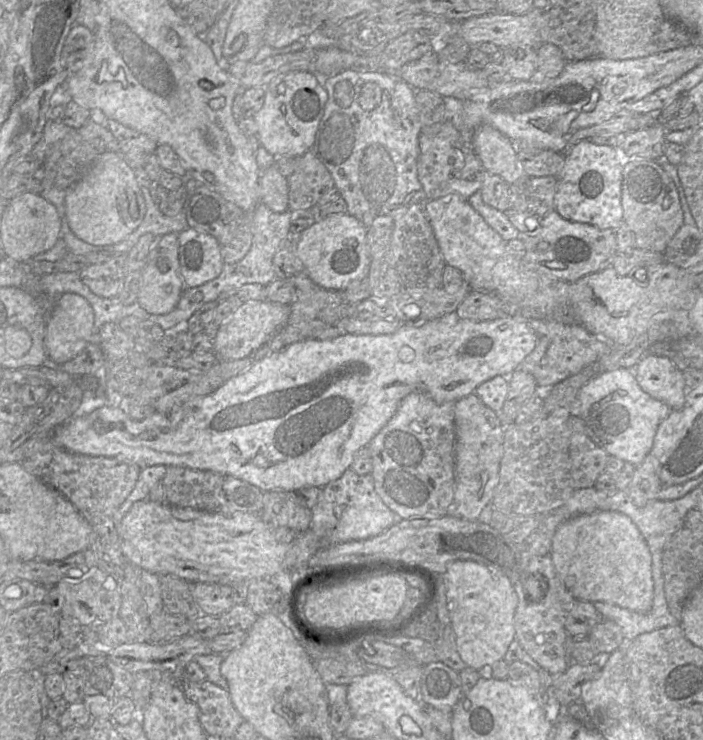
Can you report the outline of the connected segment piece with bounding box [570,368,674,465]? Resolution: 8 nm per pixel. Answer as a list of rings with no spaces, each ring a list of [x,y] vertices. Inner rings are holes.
[[[628,368],[598,373],[581,388],[570,405],[571,415],[585,422],[584,434],[611,456],[636,465],[642,464],[652,451],[660,424],[673,410],[643,391],[633,369]]]

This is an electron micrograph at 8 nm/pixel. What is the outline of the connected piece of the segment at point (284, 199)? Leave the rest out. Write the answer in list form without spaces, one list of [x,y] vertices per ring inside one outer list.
[[[273,165],[261,171],[259,178],[261,202],[276,213],[282,213],[289,209],[288,182]]]

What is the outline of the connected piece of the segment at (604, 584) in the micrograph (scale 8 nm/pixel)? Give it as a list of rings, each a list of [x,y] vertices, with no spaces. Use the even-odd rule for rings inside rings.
[[[597,511],[573,516],[557,529],[550,556],[566,588],[576,599],[613,603],[637,612],[651,609],[652,553],[639,528],[627,515]]]

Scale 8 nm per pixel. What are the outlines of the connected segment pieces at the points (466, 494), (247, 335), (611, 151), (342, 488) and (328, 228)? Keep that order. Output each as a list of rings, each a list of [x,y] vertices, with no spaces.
[[[472,393],[458,401],[455,405],[456,424],[456,490],[453,504],[453,516],[469,520],[477,520],[482,510],[491,503],[495,489],[499,483],[500,464],[504,454],[504,429],[497,412],[486,406],[482,400]]]
[[[247,301],[219,326],[214,339],[214,353],[219,361],[239,360],[251,356],[287,322],[290,305],[270,301]]]
[[[582,140],[567,148],[563,170],[557,176],[555,209],[566,220],[594,225],[600,229],[618,230],[626,226],[623,196],[626,190],[623,169],[630,158],[622,147]]]
[[[351,467],[347,469],[340,478],[323,487],[323,497],[311,512],[311,530],[317,536],[322,537],[323,545],[338,544],[378,536],[401,521],[401,518],[394,513],[377,494],[371,474],[360,475]]]
[[[348,213],[332,214],[296,238],[296,254],[314,283],[325,289],[343,291],[352,283],[368,277],[371,254],[367,228]]]

